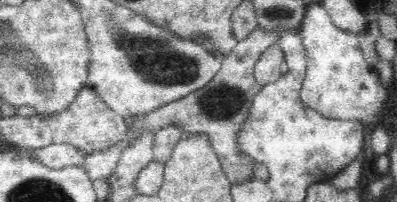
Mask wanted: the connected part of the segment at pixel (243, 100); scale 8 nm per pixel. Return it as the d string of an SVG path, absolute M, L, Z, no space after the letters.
M260 27L253 29L245 39L237 42L229 55L221 59L222 69L217 73L217 76L213 77L213 81L209 81L205 87L201 87L201 89L197 89L197 91L193 91L177 101L166 103L159 109L150 111L145 114L143 119L135 119L133 127L128 127L127 135L125 135L125 139L121 139L121 143L117 143L107 151L93 151L91 155L86 155L85 161L80 166L87 172L91 181L101 178L108 179L109 176L113 175L124 149L135 136L147 130L153 130L157 133L162 127L175 124L181 128L182 135L207 134L211 147L215 150L215 154L222 163L222 169L232 184L240 184L253 179L255 161L240 151L237 136L251 109L253 98L262 88L255 79L254 68L261 54L277 43L278 33Z

